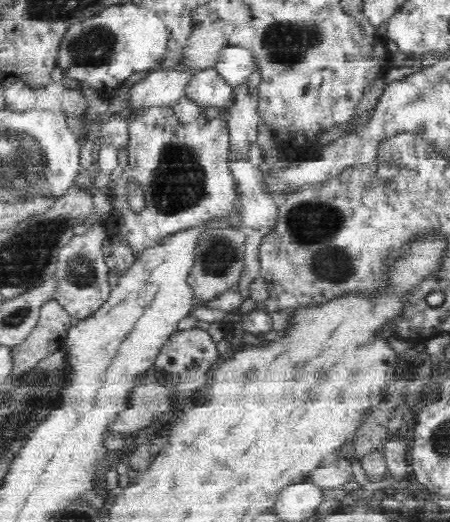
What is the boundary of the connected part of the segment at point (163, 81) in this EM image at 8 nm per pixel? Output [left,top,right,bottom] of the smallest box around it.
[127,68,192,110]

